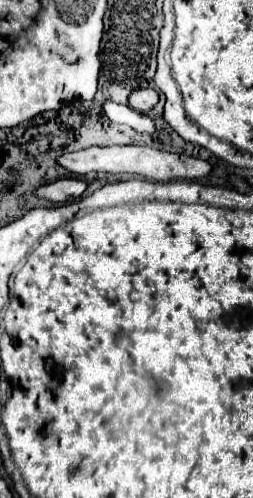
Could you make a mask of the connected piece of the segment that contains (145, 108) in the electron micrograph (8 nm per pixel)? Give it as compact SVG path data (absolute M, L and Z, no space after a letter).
M141 88L131 92L129 96L129 106L137 112L149 112L155 108L155 104L159 102L159 94L153 88Z

